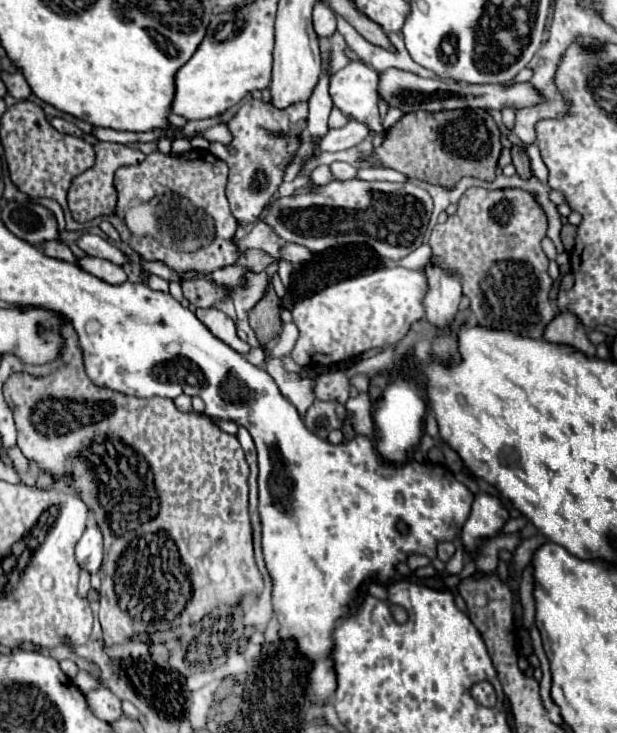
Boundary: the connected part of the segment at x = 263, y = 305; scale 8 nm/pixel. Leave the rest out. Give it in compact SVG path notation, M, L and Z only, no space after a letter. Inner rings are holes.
M270 287L270 293L250 311L250 327L254 329L260 345L268 345L274 337L278 337L282 329L280 321L280 299Z

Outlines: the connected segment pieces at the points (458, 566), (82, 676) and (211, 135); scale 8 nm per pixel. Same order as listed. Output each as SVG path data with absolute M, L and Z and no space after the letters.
M458 545L455 554L446 563L446 571L450 574L459 574L464 565L465 553L462 545Z
M78 671L78 675L74 677L74 683L76 687L82 691L82 693L88 693L92 689L98 689L98 681L94 677L90 677L86 671Z
M220 123L220 125L212 127L212 129L208 129L208 131L204 133L204 137L206 137L210 143L224 143L224 145L228 145L228 143L232 141L232 133L230 133L230 129L228 129L226 123Z

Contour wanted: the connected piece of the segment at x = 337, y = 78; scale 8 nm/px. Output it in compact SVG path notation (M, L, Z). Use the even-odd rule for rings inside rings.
M350 61L330 77L330 97L346 117L366 123L374 133L382 133L378 111L378 73L366 63Z

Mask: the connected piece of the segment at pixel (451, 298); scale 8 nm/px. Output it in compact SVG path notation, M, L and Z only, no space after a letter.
M430 259L424 271L428 275L428 293L424 299L426 319L436 329L450 329L462 297L460 281L454 275L442 273L434 259Z

